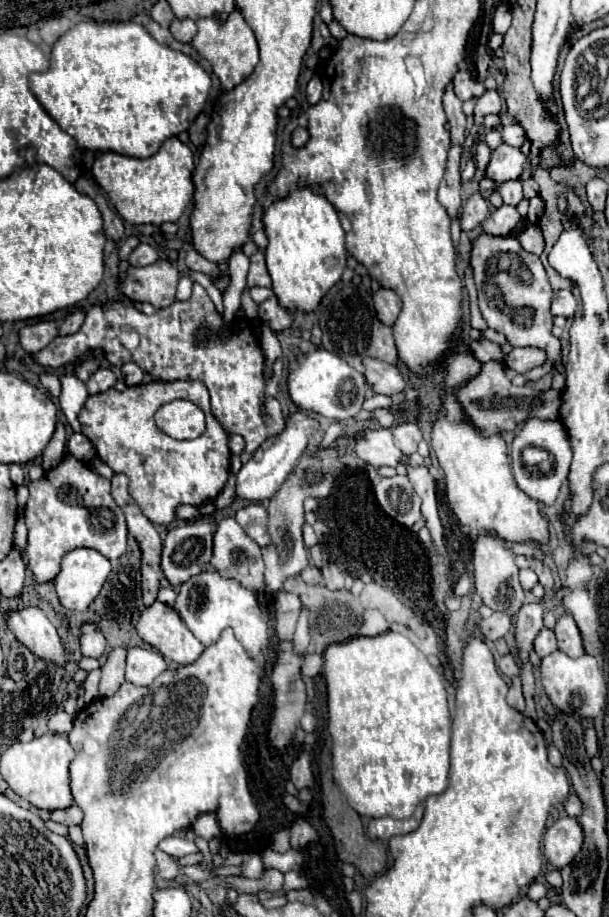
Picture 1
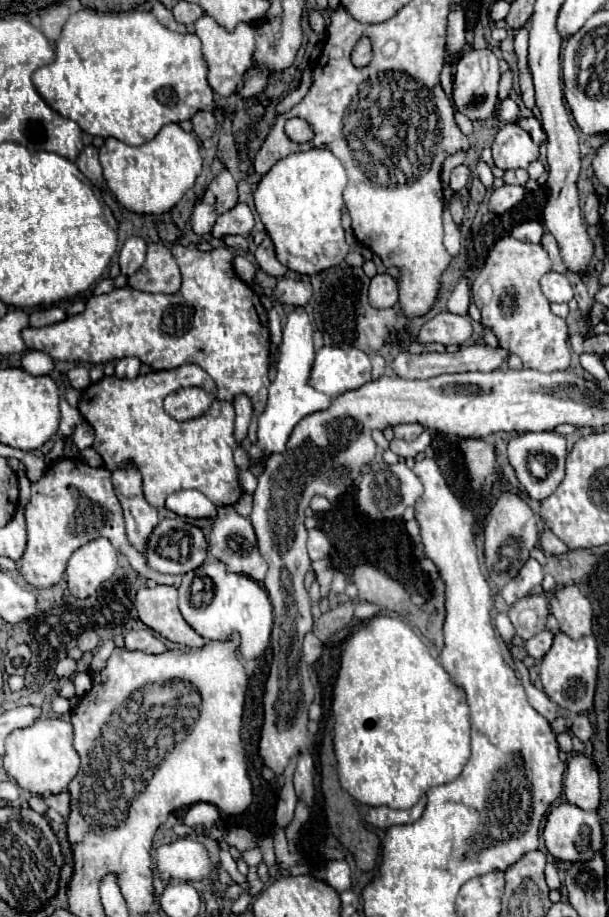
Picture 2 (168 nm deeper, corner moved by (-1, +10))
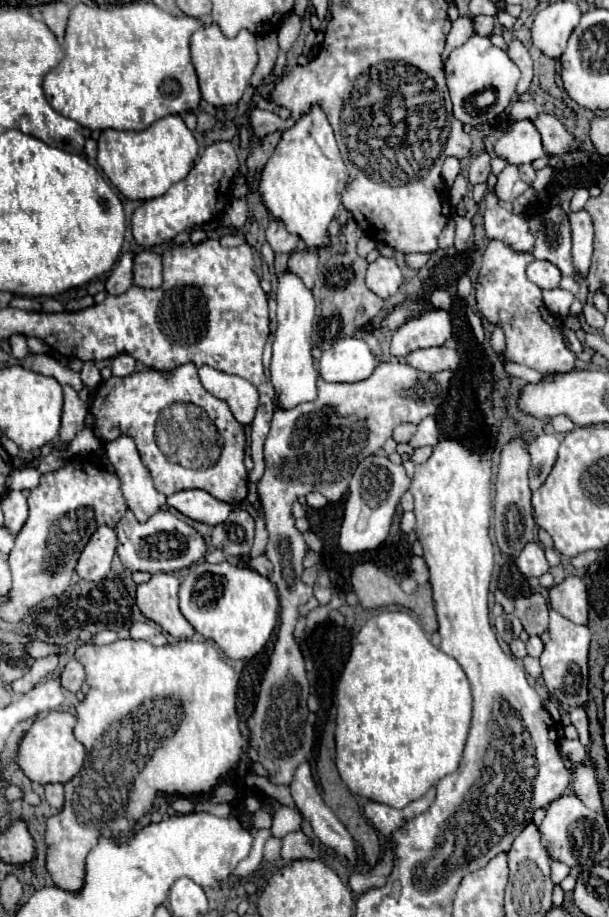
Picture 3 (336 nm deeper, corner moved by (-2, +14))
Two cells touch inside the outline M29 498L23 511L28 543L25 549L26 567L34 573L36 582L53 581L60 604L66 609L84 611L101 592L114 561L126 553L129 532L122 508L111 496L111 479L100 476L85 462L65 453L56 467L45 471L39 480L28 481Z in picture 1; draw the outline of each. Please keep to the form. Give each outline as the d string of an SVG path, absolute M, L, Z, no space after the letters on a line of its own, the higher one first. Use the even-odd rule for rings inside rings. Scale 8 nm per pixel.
M65 453L56 467L45 471L39 480L26 483L29 498L23 519L28 543L24 558L36 582L54 581L60 572L62 557L74 548L93 548L111 562L126 553L129 532L125 514L111 496L111 479Z
M74 548L62 557L60 572L53 584L60 604L66 609L84 611L101 592L102 585L108 578L113 562L93 548Z

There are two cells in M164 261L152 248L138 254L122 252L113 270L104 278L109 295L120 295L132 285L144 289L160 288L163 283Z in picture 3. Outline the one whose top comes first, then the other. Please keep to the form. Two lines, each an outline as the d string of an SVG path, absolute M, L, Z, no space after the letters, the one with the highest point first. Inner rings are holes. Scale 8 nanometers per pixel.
M152 248L143 249L135 255L133 285L144 289L160 288L163 283L164 261Z
M122 252L113 270L104 278L109 295L120 295L133 285L133 263L135 254Z

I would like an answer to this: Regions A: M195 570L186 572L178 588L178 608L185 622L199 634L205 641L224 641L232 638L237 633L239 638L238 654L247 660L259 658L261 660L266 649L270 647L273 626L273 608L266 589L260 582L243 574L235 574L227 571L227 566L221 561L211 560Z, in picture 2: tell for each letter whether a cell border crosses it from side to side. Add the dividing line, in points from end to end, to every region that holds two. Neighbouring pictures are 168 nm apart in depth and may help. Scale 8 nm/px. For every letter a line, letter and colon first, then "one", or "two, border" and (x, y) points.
A: one

